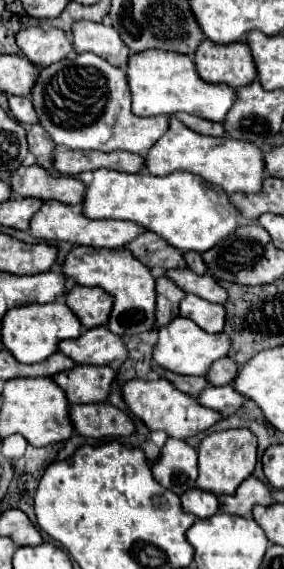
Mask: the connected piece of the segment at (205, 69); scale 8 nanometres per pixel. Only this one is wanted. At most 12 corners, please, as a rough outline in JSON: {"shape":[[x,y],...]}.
{"shape":[[245,41],[195,51],[203,81],[245,87],[257,77]]}

